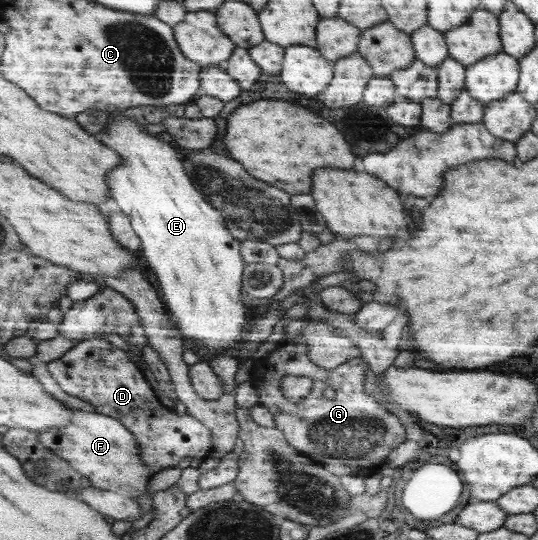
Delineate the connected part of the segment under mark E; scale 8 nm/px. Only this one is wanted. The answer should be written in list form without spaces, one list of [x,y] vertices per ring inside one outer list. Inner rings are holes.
[[[118,116],[118,118],[110,118],[110,124],[104,128],[106,132],[106,140],[104,144],[108,144],[110,148],[116,148],[116,152],[123,157],[124,162],[119,167],[112,168],[112,172],[107,176],[108,184],[111,188],[111,198],[120,206],[120,210],[130,218],[130,225],[135,231],[135,234],[140,239],[140,250],[144,252],[144,259],[156,274],[162,292],[164,294],[163,300],[167,304],[167,310],[170,314],[171,320],[174,322],[175,328],[180,331],[179,334],[183,337],[188,348],[195,349],[198,354],[202,354],[204,359],[208,360],[212,355],[220,354],[220,352],[234,350],[236,344],[242,342],[242,334],[244,333],[244,326],[246,326],[246,312],[248,307],[242,302],[242,287],[243,287],[243,270],[246,262],[243,260],[242,252],[240,251],[240,242],[234,240],[234,234],[227,228],[225,219],[222,213],[205,200],[203,193],[200,192],[196,185],[191,180],[189,174],[184,174],[182,170],[182,162],[176,158],[176,152],[168,146],[168,142],[161,140],[158,135],[148,134],[144,130],[144,125],[138,124],[136,120]]]

